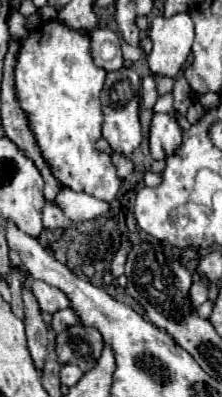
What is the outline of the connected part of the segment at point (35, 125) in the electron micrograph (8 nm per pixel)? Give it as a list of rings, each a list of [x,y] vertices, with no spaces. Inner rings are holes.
[[[52,19],[42,23],[26,39],[22,39],[20,55],[16,63],[16,93],[26,111],[30,125],[34,129],[36,143],[44,159],[50,163],[56,179],[74,191],[94,191],[98,199],[114,199],[120,187],[116,167],[112,165],[110,155],[94,151],[94,141],[102,137],[102,111],[100,111],[100,91],[106,79],[106,71],[98,69],[90,55],[90,39],[82,31],[68,29],[60,21]]]

